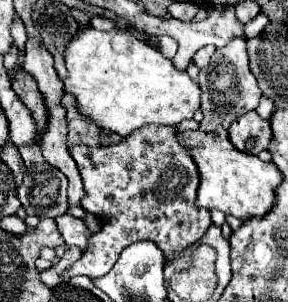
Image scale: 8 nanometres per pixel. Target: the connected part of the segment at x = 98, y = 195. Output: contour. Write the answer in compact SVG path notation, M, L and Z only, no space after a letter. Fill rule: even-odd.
M144 127L142 131L134 131L134 135L128 135L122 143L118 145L98 145L98 147L88 147L88 145L74 145L70 147L70 155L78 165L78 171L82 175L84 187L86 187L86 197L82 199L82 209L88 213L94 213L100 219L102 229L92 235L88 251L64 273L62 281L68 281L74 275L88 275L92 279L104 277L112 265L116 263L120 251L128 247L130 243L150 239L162 247L166 257L174 255L174 251L182 251L190 247L192 243L200 241L202 235L208 231L212 225L212 217L206 209L196 207L196 189L200 181L198 167L190 155L190 147L180 145L176 137L174 127Z

